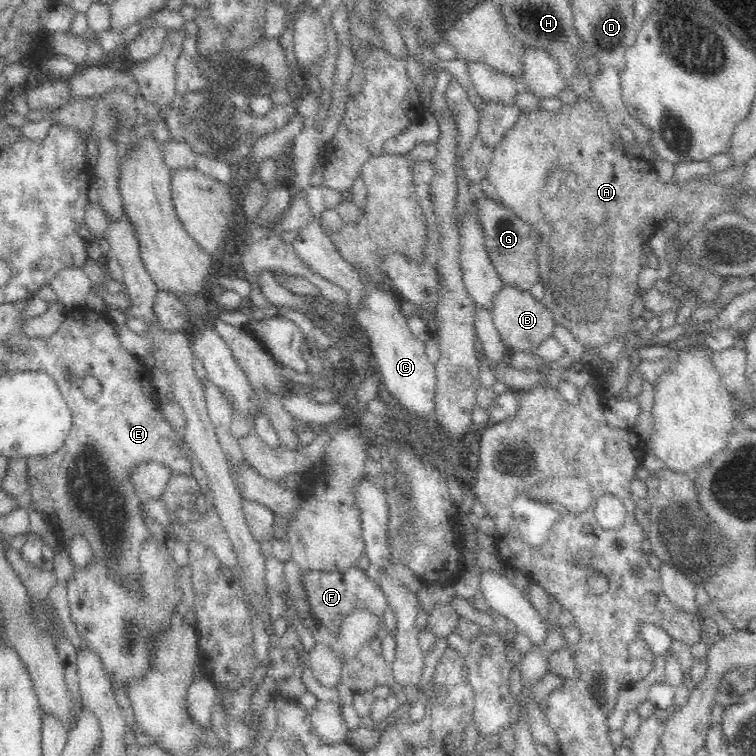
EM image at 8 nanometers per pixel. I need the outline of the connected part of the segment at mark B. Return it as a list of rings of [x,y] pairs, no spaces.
[[[503,284],[492,298],[491,312],[501,342],[509,351],[518,350],[527,353],[535,344],[552,336],[552,327],[555,325],[553,316],[544,300],[537,300],[531,290],[525,290],[514,284]]]

